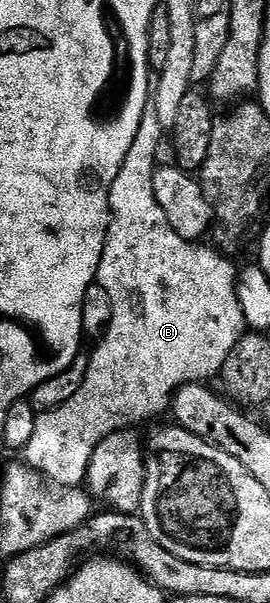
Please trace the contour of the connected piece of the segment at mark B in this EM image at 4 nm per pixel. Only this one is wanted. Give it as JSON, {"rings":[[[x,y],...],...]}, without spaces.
{"rings":[[[153,100],[147,101],[146,107],[144,108],[144,120],[140,120],[140,128],[136,131],[136,140],[132,140],[132,148],[128,148],[128,156],[124,156],[124,164],[120,164],[120,172],[116,172],[116,180],[112,180],[112,188],[110,189],[110,213],[112,215],[110,219],[110,227],[108,228],[108,232],[106,233],[106,243],[104,244],[104,252],[102,253],[102,259],[100,260],[100,268],[98,269],[98,277],[96,279],[97,285],[100,287],[102,285],[102,290],[106,293],[106,298],[110,301],[110,327],[106,330],[106,335],[102,338],[102,343],[99,344],[98,347],[94,350],[94,355],[90,358],[90,363],[86,366],[86,375],[82,378],[82,387],[79,388],[78,391],[75,392],[74,395],[71,396],[67,402],[62,402],[59,404],[55,410],[42,410],[39,413],[38,419],[36,420],[36,428],[32,431],[32,440],[28,440],[28,444],[26,445],[26,449],[24,451],[24,462],[25,465],[31,466],[34,470],[37,470],[39,474],[42,475],[43,478],[46,479],[47,482],[55,485],[55,486],[76,486],[81,487],[86,480],[86,473],[88,472],[88,464],[92,460],[92,452],[96,452],[96,446],[100,444],[100,440],[104,440],[108,437],[108,435],[114,433],[116,430],[121,430],[123,428],[129,427],[131,424],[138,424],[134,422],[142,422],[145,418],[154,418],[157,414],[162,414],[171,409],[174,393],[177,392],[179,388],[182,386],[189,386],[191,384],[202,384],[207,380],[206,378],[214,378],[217,379],[219,375],[222,373],[222,365],[228,360],[228,356],[232,352],[232,348],[236,348],[236,344],[242,338],[243,334],[247,333],[248,325],[245,320],[244,312],[241,310],[240,300],[238,299],[238,277],[239,277],[239,267],[234,267],[232,263],[229,262],[231,260],[225,253],[219,252],[213,245],[203,244],[201,241],[189,242],[188,240],[184,240],[184,236],[180,236],[180,232],[176,232],[176,228],[172,228],[172,224],[168,224],[168,216],[164,216],[164,208],[161,204],[156,200],[156,196],[154,195],[154,189],[152,188],[152,180],[154,179],[154,171],[156,167],[159,165],[160,159],[158,159],[158,149],[162,146],[162,137],[164,137],[164,131],[162,129],[162,125],[160,124],[160,119],[156,116],[156,104]]]}

